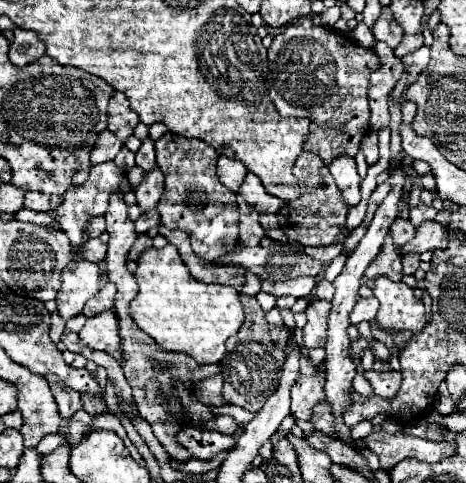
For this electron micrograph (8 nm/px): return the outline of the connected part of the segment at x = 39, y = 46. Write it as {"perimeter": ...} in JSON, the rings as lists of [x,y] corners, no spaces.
{"perimeter":[[[16,27],[12,34],[8,54],[14,65],[23,67],[32,64],[46,53],[45,45],[34,31]]]}

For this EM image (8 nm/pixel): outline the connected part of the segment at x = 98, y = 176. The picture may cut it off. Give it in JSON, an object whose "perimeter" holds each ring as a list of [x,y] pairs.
{"perimeter":[[[104,162],[104,164],[92,166],[90,176],[88,176],[88,180],[86,180],[84,184],[70,186],[70,188],[66,190],[64,202],[62,202],[56,210],[50,210],[50,212],[34,212],[28,208],[22,208],[15,216],[20,221],[40,226],[48,225],[54,222],[54,220],[58,220],[58,224],[62,226],[62,230],[68,234],[70,244],[76,246],[76,244],[80,244],[82,224],[86,224],[86,222],[88,222],[90,218],[94,218],[94,216],[102,216],[102,214],[106,212],[106,208],[108,208],[108,204],[110,204],[110,196],[112,196],[114,192],[126,194],[126,192],[130,192],[130,190],[134,190],[134,188],[130,186],[130,182],[128,182],[124,170],[118,168],[114,162]]]}

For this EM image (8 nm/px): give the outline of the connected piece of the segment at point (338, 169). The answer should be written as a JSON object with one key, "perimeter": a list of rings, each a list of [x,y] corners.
{"perimeter":[[[338,156],[330,162],[330,172],[334,176],[334,182],[342,190],[344,200],[348,206],[356,206],[360,202],[360,176],[356,170],[356,162],[352,156]]]}

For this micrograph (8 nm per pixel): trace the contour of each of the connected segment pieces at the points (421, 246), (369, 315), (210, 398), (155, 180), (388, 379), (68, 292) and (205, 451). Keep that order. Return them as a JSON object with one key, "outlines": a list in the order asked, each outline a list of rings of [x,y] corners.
{"outlines":[[[[426,220],[420,224],[420,228],[416,228],[416,236],[406,242],[402,248],[398,248],[400,254],[408,254],[408,252],[426,252],[426,250],[436,250],[436,248],[446,248],[448,240],[444,234],[444,228],[434,222],[434,220]]],[[[370,296],[370,298],[360,298],[360,300],[356,302],[356,306],[354,306],[354,310],[350,312],[350,322],[356,326],[356,324],[360,324],[362,320],[374,320],[376,312],[378,312],[378,300],[376,300],[374,296]]],[[[212,376],[210,380],[202,380],[202,384],[198,384],[196,388],[196,398],[206,404],[206,406],[224,406],[224,398],[222,398],[222,376]]],[[[154,168],[154,170],[146,172],[140,186],[134,190],[138,206],[142,208],[142,212],[148,212],[150,208],[156,208],[156,204],[162,198],[162,192],[164,192],[164,172],[160,168]]],[[[370,370],[370,372],[364,372],[364,376],[372,384],[376,396],[380,396],[380,398],[394,398],[398,394],[398,372],[392,370],[392,372],[380,374],[380,372]]],[[[78,262],[62,270],[62,286],[56,294],[58,314],[64,320],[78,316],[86,304],[100,288],[100,268],[98,264]]],[[[188,426],[178,434],[178,442],[186,448],[190,448],[190,452],[194,452],[194,458],[200,460],[210,460],[214,458],[218,452],[222,450],[230,450],[234,448],[234,440],[226,434],[220,434],[216,430],[202,430],[196,426]]]]}

